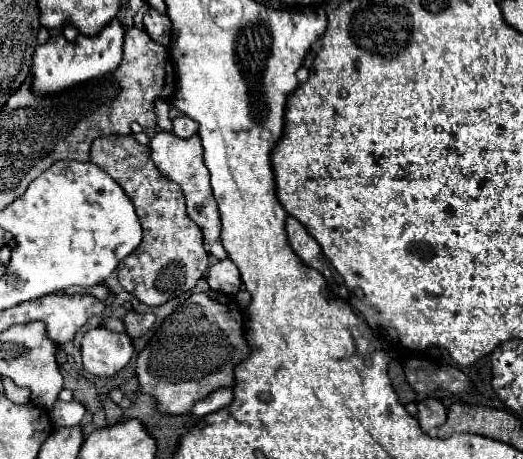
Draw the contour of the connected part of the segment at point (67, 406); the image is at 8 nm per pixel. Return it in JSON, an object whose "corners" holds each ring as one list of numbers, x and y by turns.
{"corners":[[57,401,51,409,51,421,55,427,71,427,71,425,79,425,81,417,85,415,85,407,81,403,65,403,65,401]]}

